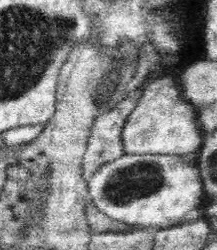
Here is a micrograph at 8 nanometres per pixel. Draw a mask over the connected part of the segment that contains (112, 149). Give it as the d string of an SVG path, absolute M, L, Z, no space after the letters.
M153 68L136 91L126 94L110 112L96 116L83 156L83 179L87 183L100 170L100 166L124 155L121 137L123 126L142 96L144 88L158 78L159 72L160 68Z

